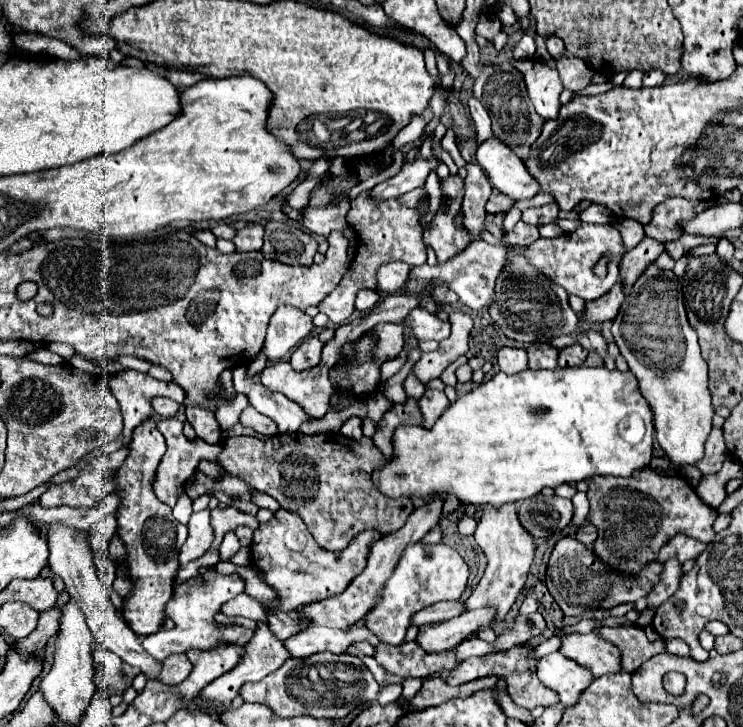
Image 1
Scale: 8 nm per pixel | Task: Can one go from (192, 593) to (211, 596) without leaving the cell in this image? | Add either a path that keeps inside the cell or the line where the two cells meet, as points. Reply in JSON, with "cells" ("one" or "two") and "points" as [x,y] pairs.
{"cells":"one","points":[[202,599]]}

